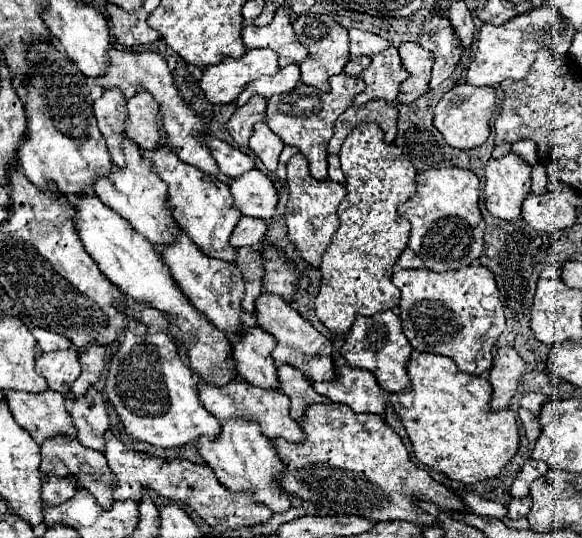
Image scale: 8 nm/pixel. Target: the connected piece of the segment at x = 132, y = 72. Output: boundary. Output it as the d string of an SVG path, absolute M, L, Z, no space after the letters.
M110 49L110 59L112 59L112 63L110 63L108 73L104 77L96 79L98 85L104 87L104 89L116 87L116 89L120 89L124 93L126 99L134 97L140 89L148 91L156 99L156 103L160 105L160 113L162 113L162 121L164 121L164 133L166 133L164 145L172 147L178 153L178 157L182 161L186 161L188 165L194 165L202 173L208 173L210 177L216 177L218 181L224 181L226 185L230 185L232 177L218 171L218 165L216 165L210 149L202 143L206 125L204 125L204 121L200 117L196 117L196 111L190 109L184 103L180 91L176 89L176 85L172 81L172 73L170 73L170 69L166 65L166 59L162 55L150 53L150 51L128 53L128 51L118 51L118 49Z

